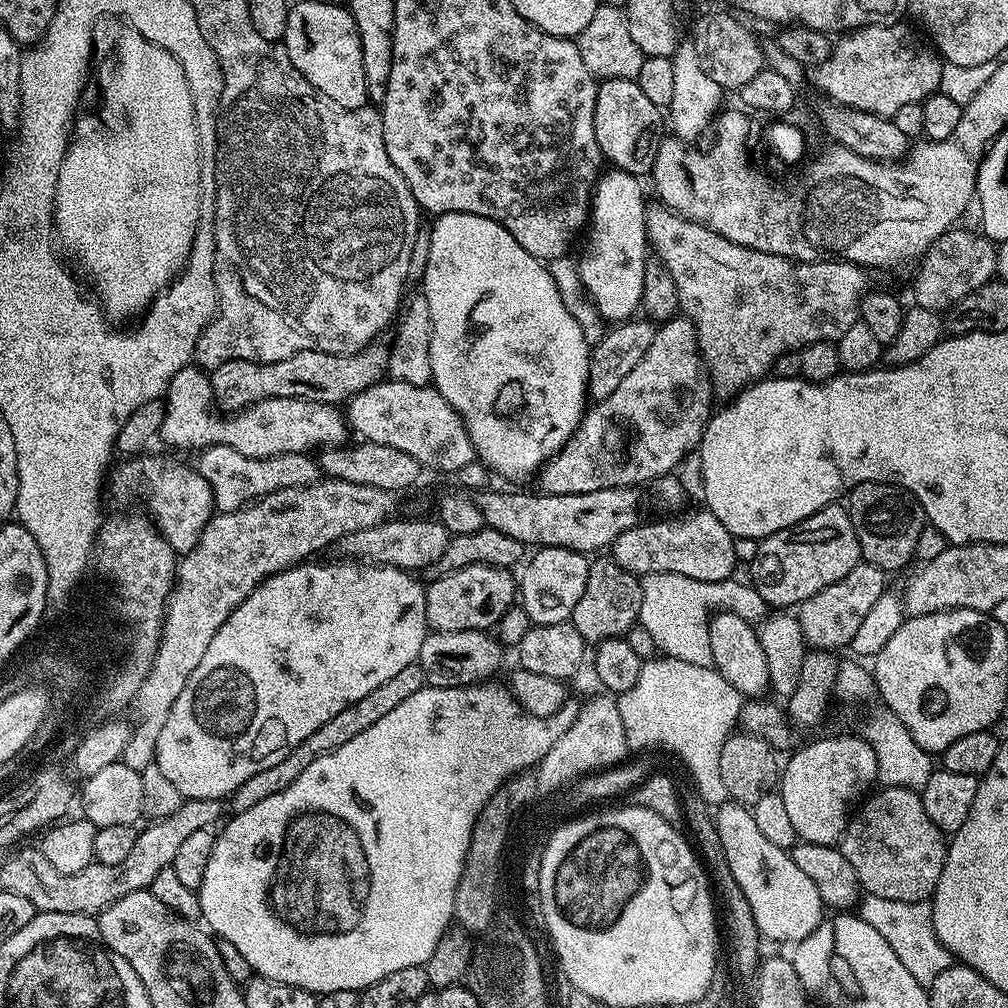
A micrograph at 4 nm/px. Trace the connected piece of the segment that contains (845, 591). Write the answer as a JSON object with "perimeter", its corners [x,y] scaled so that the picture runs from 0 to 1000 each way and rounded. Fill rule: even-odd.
{"perimeter":[[[854,558],[827,581],[819,581],[819,585],[812,585],[812,589],[796,596],[792,600],[792,616],[799,640],[820,645],[844,640],[847,629],[851,629],[851,621],[855,621],[859,609],[863,609],[867,597],[878,594],[877,582],[881,575],[874,563]]]}

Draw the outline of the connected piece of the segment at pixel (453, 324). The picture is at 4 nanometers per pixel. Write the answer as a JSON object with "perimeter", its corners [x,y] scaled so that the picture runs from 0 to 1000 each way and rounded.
{"perimeter":[[[438,210],[427,222],[427,256],[423,256],[423,268],[419,279],[419,289],[423,300],[427,300],[427,319],[429,334],[427,335],[427,363],[429,364],[429,381],[450,403],[450,407],[460,416],[462,427],[466,431],[466,438],[470,442],[477,460],[487,464],[493,473],[501,472],[504,476],[524,476],[533,471],[558,442],[571,430],[571,424],[579,416],[581,402],[584,400],[583,364],[585,363],[585,344],[578,335],[577,324],[562,308],[558,300],[554,284],[547,274],[545,263],[539,258],[530,256],[526,248],[518,248],[514,236],[506,232],[496,221],[486,216],[478,216],[474,212],[458,212],[457,210]]]}

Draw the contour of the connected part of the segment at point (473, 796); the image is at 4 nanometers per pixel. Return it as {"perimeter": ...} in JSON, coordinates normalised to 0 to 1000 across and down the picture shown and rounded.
{"perimeter":[[[488,678],[463,679],[460,683],[422,681],[415,685],[415,688],[407,688],[403,696],[391,700],[387,708],[375,712],[371,720],[359,724],[359,728],[347,732],[347,736],[335,740],[330,746],[308,756],[308,760],[304,760],[304,764],[300,764],[300,768],[296,768],[296,772],[292,772],[284,784],[268,788],[268,792],[260,792],[260,796],[256,796],[256,800],[248,800],[248,804],[233,807],[229,811],[231,813],[216,825],[208,856],[204,858],[204,867],[196,882],[198,908],[201,916],[217,932],[228,935],[240,945],[240,950],[248,954],[253,967],[263,968],[272,974],[284,974],[311,986],[331,982],[356,985],[371,974],[383,970],[383,966],[391,966],[391,962],[403,962],[403,958],[421,956],[427,946],[431,946],[435,931],[438,931],[450,913],[450,887],[454,883],[474,808],[499,778],[503,778],[509,770],[517,769],[524,761],[527,763],[535,751],[542,749],[575,707],[575,698],[564,696],[550,708],[531,710],[508,691],[503,682],[496,680],[495,683]]]}

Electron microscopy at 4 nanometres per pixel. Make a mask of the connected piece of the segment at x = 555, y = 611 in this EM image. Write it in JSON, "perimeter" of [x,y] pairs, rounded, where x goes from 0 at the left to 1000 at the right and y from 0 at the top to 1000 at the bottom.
{"perimeter":[[[532,544],[529,549],[519,561],[520,568],[514,571],[514,595],[521,612],[529,620],[566,616],[569,601],[573,601],[573,593],[581,585],[584,553],[564,544]]]}

